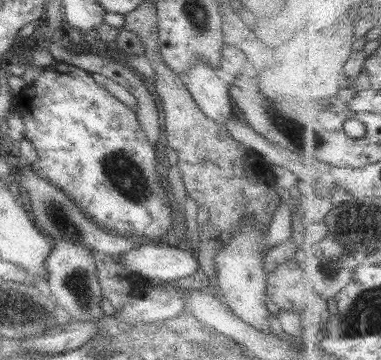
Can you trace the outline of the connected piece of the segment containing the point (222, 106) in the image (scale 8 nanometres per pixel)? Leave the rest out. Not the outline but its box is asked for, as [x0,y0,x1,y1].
[184,60,232,124]

